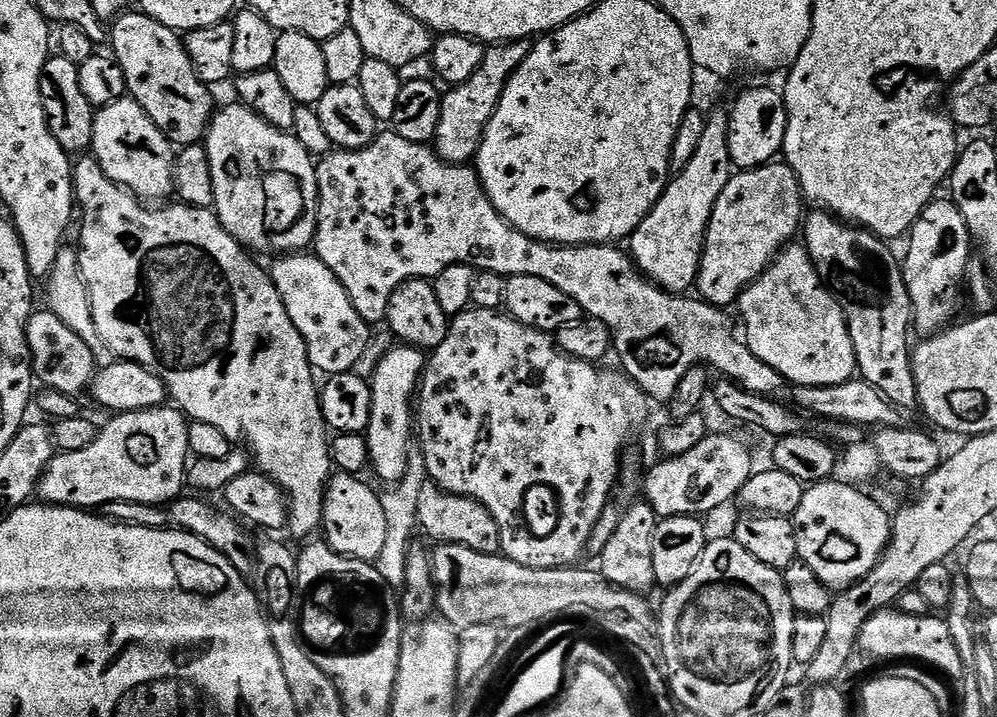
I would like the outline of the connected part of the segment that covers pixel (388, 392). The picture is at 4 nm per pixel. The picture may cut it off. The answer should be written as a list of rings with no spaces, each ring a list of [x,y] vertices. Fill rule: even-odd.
[[[392,346],[376,364],[376,371],[370,377],[372,405],[366,433],[368,459],[371,471],[376,471],[388,486],[404,477],[408,465],[408,439],[414,436],[414,397],[418,392],[418,381],[424,375],[425,363],[426,356],[421,349]]]

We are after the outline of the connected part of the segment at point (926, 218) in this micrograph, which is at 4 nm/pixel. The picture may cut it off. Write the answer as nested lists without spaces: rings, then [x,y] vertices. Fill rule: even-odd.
[[[933,199],[932,203],[922,210],[922,214],[912,225],[912,231],[906,237],[908,253],[902,256],[904,281],[912,303],[914,328],[915,331],[924,332],[920,334],[935,334],[949,327],[957,319],[956,307],[960,304],[960,287],[964,284],[964,271],[968,268],[968,259],[971,258],[972,252],[974,256],[972,236],[968,232],[966,218],[962,218],[962,210],[958,210],[958,206],[953,204],[951,199],[940,199]]]

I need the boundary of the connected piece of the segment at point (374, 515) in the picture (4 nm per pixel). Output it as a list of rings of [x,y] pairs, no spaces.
[[[333,471],[328,477],[328,485],[324,491],[324,523],[322,525],[323,539],[338,554],[348,559],[358,559],[371,564],[382,554],[382,545],[386,542],[386,510],[382,510],[381,493],[375,492],[366,481],[355,472]]]

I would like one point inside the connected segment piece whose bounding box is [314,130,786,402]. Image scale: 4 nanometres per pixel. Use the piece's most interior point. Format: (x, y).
(393, 211)

